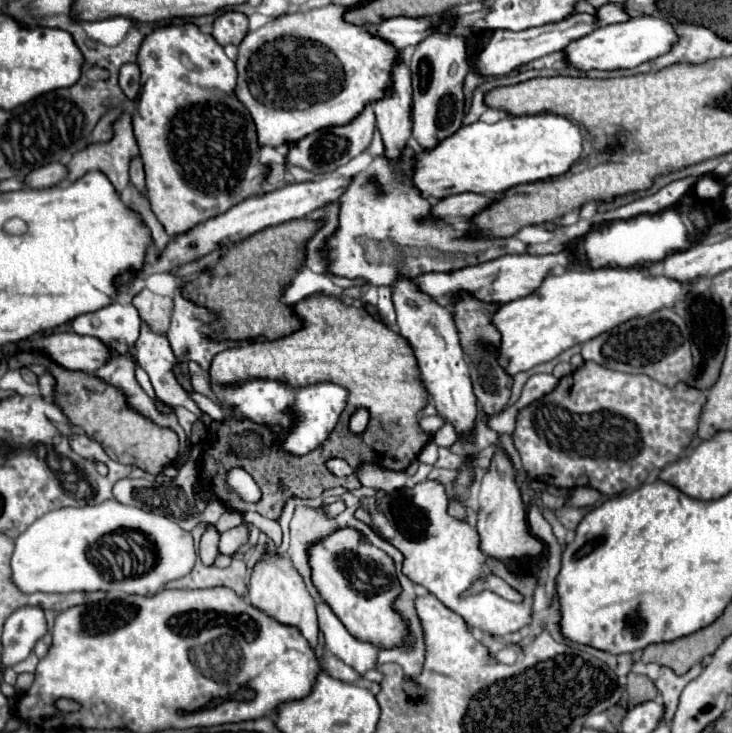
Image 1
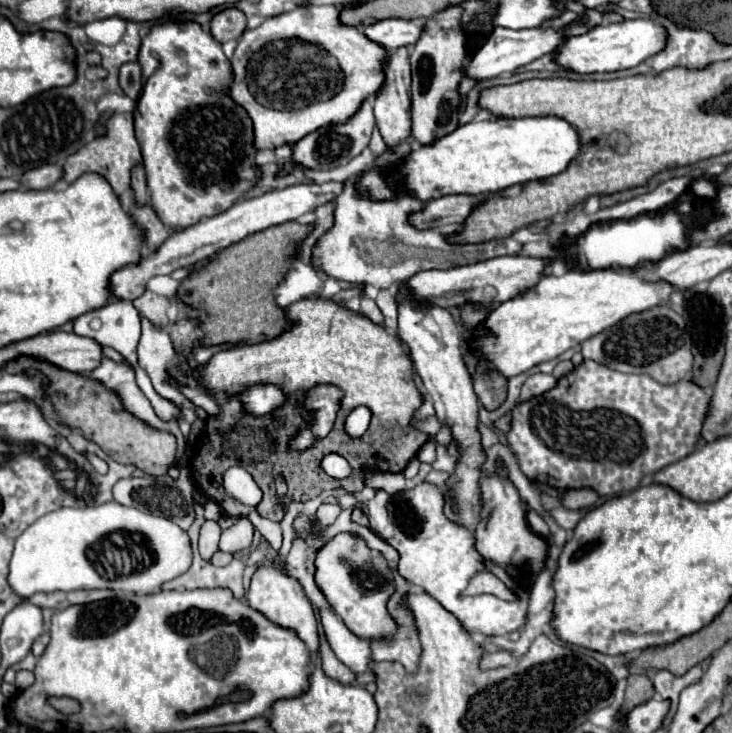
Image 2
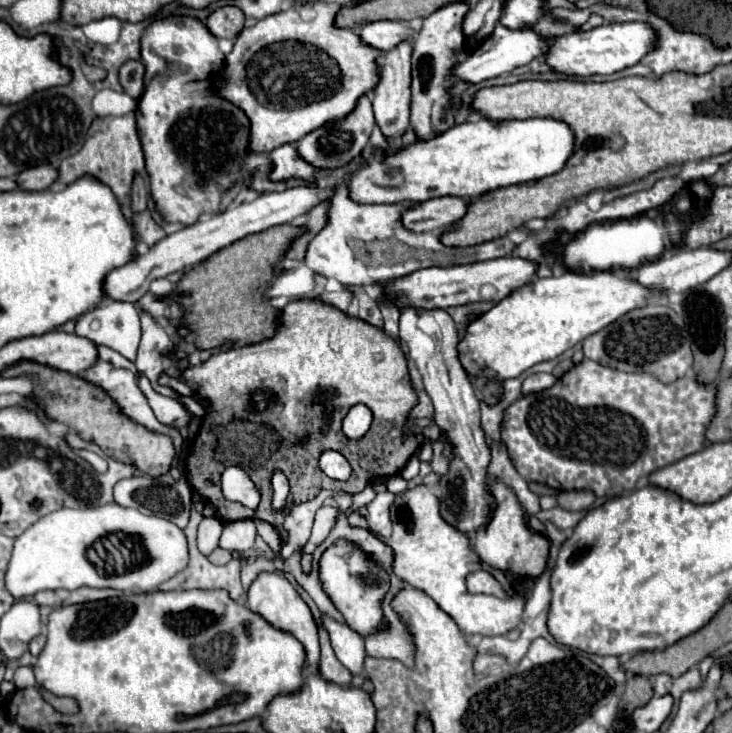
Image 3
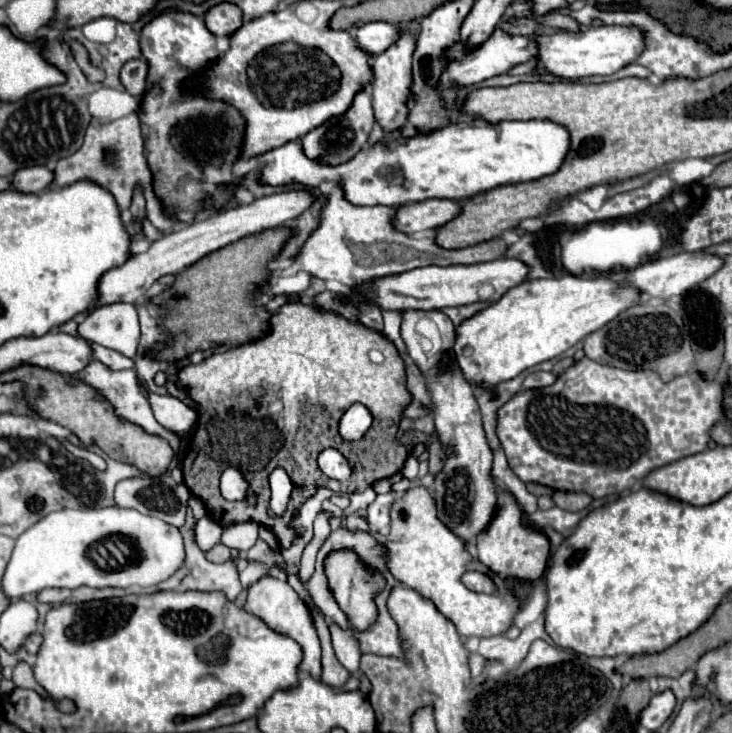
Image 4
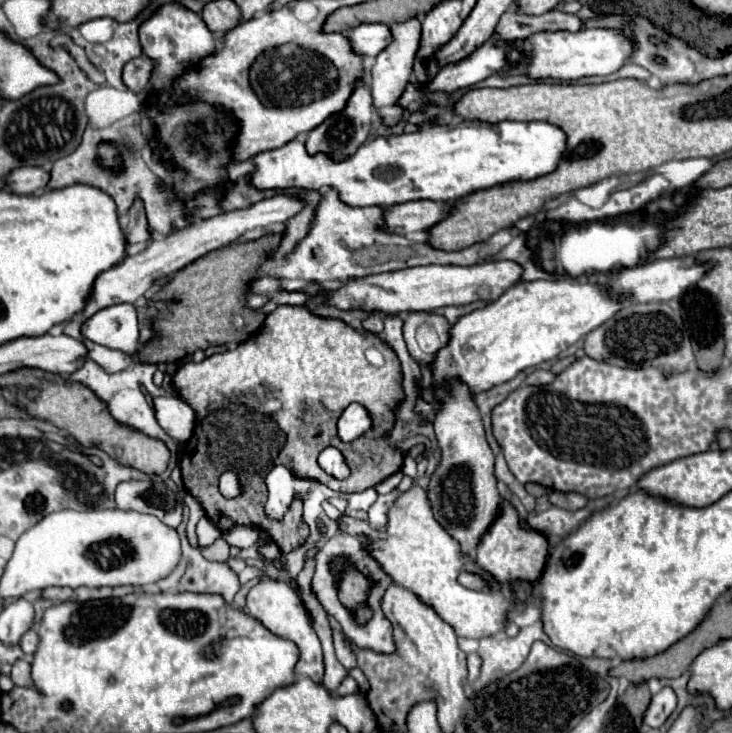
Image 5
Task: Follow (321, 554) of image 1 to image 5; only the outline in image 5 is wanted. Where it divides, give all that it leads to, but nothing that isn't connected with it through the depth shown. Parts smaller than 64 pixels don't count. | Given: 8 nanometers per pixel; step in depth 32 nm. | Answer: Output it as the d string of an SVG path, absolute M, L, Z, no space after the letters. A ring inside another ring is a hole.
M346 556L334 558L330 572L338 580L338 600L354 616L356 624L364 626L372 618L372 608L368 606L368 592L374 586L374 580L358 572Z

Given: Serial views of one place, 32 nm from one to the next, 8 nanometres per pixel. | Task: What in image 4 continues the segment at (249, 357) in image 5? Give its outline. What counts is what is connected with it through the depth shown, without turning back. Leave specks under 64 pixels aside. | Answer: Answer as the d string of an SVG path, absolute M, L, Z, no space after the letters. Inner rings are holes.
M304 302L284 304L280 310L274 312L270 324L272 324L270 336L256 342L248 342L224 354L212 354L204 362L196 366L188 364L186 368L180 370L178 380L188 388L188 396L196 400L200 408L198 428L190 442L190 450L184 458L182 472L184 472L186 486L198 498L202 498L210 516L216 522L220 522L222 526L230 526L232 522L254 520L258 524L270 526L280 546L288 548L294 540L294 530L288 528L290 516L284 514L282 518L274 518L270 512L258 506L256 508L242 506L232 512L232 502L224 500L220 494L220 474L230 466L240 468L250 482L250 490L256 492L258 502L270 502L270 484L266 482L266 478L274 468L284 468L290 474L292 482L298 482L298 486L302 486L302 490L294 490L294 494L290 496L290 502L298 502L298 506L306 502L310 496L314 496L314 486L324 486L342 494L362 492L366 486L372 486L374 482L382 478L390 478L402 470L412 448L396 440L396 420L400 424L402 412L412 402L412 394L406 388L406 368L400 352L378 330L366 328L360 322L350 322L336 312L316 310L314 304L304 304ZM370 350L382 352L384 362L374 364L368 358ZM356 402L364 404L372 412L374 422L372 428L360 440L346 442L338 432L338 422L346 412L346 408L350 408ZM324 448L340 450L344 458L350 462L352 476L346 482L332 480L318 468L316 458Z

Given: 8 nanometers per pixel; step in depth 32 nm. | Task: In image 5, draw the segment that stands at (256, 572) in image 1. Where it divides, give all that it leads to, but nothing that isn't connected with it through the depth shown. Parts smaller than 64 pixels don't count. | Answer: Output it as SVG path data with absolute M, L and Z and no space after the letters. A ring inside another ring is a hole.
M264 578L256 586L250 588L244 612L254 616L256 620L260 620L274 634L296 642L298 648L300 648L300 660L296 664L296 674L304 674L304 676L310 676L314 682L322 682L324 664L322 664L320 640L318 640L318 636L316 636L316 632L312 628L310 614L308 614L304 602L300 600L300 596L298 596L298 592L294 588L290 588L286 582Z

